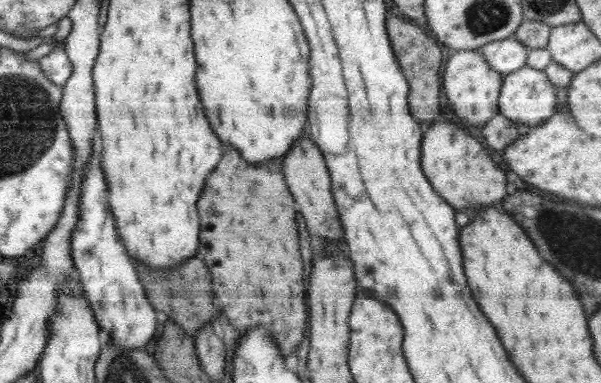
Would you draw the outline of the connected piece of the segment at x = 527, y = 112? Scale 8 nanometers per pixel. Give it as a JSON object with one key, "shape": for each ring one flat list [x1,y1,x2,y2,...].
{"shape":[[525,65,519,71,504,75,504,84,500,90,500,113,516,123,535,127,543,124,557,110,557,87,548,79,544,70,537,70]]}

